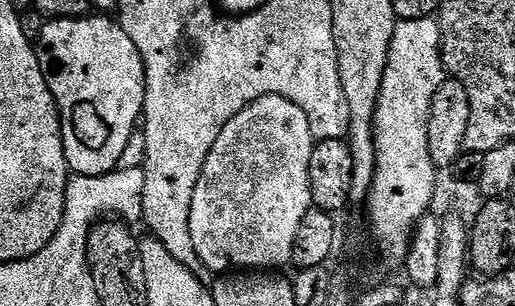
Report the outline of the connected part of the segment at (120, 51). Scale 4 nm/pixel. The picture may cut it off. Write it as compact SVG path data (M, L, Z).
M57 18L44 25L37 43L41 72L59 105L63 151L72 175L101 177L115 170L143 116L147 81L141 52L118 21L109 19Z

